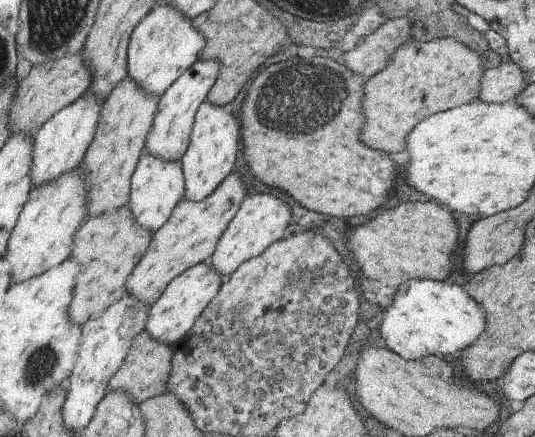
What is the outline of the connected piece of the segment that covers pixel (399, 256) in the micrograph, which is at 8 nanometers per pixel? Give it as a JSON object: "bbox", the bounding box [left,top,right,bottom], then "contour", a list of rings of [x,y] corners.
{"bbox":[349,201,459,309],"contour":[[[409,201],[399,203],[393,209],[379,213],[364,225],[355,227],[349,237],[351,257],[355,259],[355,270],[359,273],[362,282],[363,297],[369,304],[378,305],[387,309],[395,300],[397,291],[402,284],[410,280],[438,280],[450,281],[453,278],[451,269],[455,261],[455,251],[459,249],[459,225],[453,217],[453,211],[439,203],[432,201]]]}

